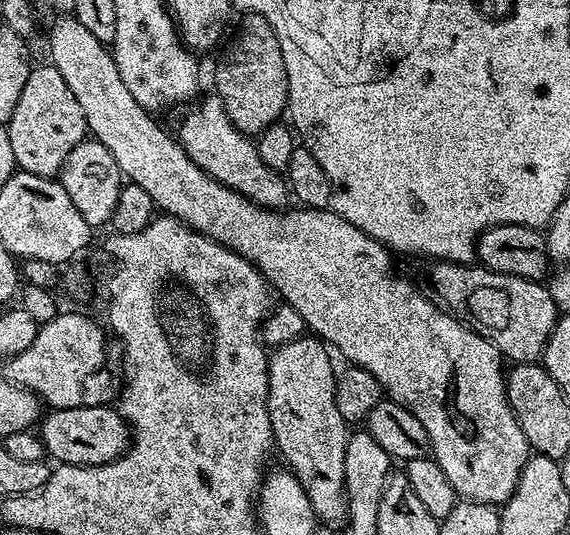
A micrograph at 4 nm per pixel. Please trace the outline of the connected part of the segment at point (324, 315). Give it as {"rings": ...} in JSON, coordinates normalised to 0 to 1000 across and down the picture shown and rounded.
{"rings":[[[98,32],[98,37],[91,43],[91,52],[84,58],[84,95],[91,101],[91,110],[88,110],[89,123],[98,125],[102,136],[109,136],[109,151],[116,151],[116,159],[123,159],[123,174],[130,174],[130,181],[137,187],[137,196],[144,196],[144,211],[151,219],[151,234],[154,236],[154,252],[170,260],[179,271],[186,271],[186,279],[193,279],[193,293],[200,293],[200,301],[207,301],[211,325],[223,340],[244,346],[247,353],[256,353],[256,361],[263,361],[263,368],[274,378],[275,389],[286,400],[302,402],[333,428],[368,443],[377,454],[388,454],[393,462],[402,462],[405,469],[416,469],[432,488],[447,492],[451,503],[463,512],[463,521],[468,525],[472,538],[489,557],[493,551],[495,557],[491,559],[500,568],[512,572],[514,578],[528,587],[535,613],[549,628],[560,630],[577,650],[588,652],[591,649],[612,671],[609,677],[616,684],[633,686],[635,692],[653,699],[665,712],[672,736],[679,744],[689,746],[698,757],[705,757],[712,764],[719,764],[719,772],[726,772],[726,779],[733,779],[733,787],[740,787],[740,802],[747,802],[747,809],[754,817],[756,856],[765,858],[768,869],[775,869],[784,895],[789,897],[789,907],[796,907],[800,923],[809,935],[865,944],[882,944],[889,938],[909,907],[911,892],[916,890],[918,873],[930,852],[930,837],[923,824],[923,809],[916,809],[916,794],[909,794],[891,748],[886,673],[881,669],[877,654],[863,643],[854,626],[830,615],[819,602],[816,602],[818,606],[805,604],[800,598],[805,594],[798,587],[774,578],[756,557],[751,561],[719,523],[700,521],[688,508],[686,480],[689,482],[689,479],[684,475],[682,464],[675,462],[672,454],[665,454],[656,443],[635,436],[635,428],[614,421],[614,413],[607,413],[588,394],[535,385],[519,391],[526,394],[460,387],[454,379],[442,378],[440,372],[433,372],[430,364],[418,361],[407,350],[389,346],[381,335],[368,331],[353,312],[340,308],[340,301],[319,279],[314,258],[302,254],[300,260],[267,224],[272,221],[261,207],[249,196],[242,196],[242,189],[235,189],[233,178],[228,176],[228,166],[221,166],[212,140],[207,138],[207,121],[200,114],[195,93],[179,77],[172,77],[172,69],[165,69],[165,62],[156,62],[130,32]]]}

